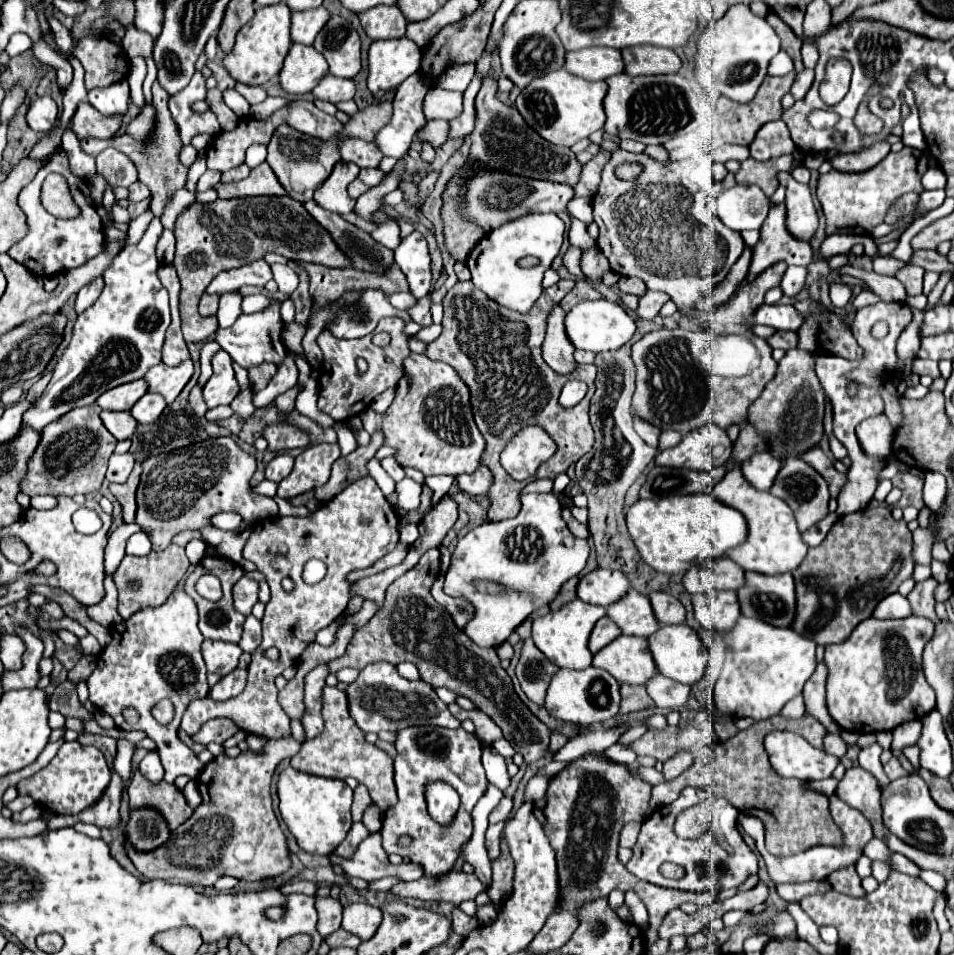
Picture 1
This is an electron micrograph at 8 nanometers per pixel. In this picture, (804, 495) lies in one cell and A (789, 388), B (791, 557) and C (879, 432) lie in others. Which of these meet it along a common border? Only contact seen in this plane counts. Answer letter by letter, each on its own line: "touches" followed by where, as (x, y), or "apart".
A: touches (790, 457)
B: touches (789, 507)
C: apart

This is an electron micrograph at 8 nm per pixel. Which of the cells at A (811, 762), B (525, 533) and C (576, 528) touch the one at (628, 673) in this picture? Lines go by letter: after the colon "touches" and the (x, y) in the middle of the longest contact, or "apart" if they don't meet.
A: apart
B: apart
C: apart

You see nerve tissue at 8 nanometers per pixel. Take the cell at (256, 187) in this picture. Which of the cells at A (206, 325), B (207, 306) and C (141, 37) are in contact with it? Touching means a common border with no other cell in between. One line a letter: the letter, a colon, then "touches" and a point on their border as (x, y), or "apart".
A: touches (252, 196)
B: apart
C: apart

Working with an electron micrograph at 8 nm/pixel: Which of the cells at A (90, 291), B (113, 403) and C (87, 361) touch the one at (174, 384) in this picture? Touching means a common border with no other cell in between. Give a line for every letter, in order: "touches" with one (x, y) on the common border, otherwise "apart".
A: apart
B: touches (147, 384)
C: touches (149, 368)

